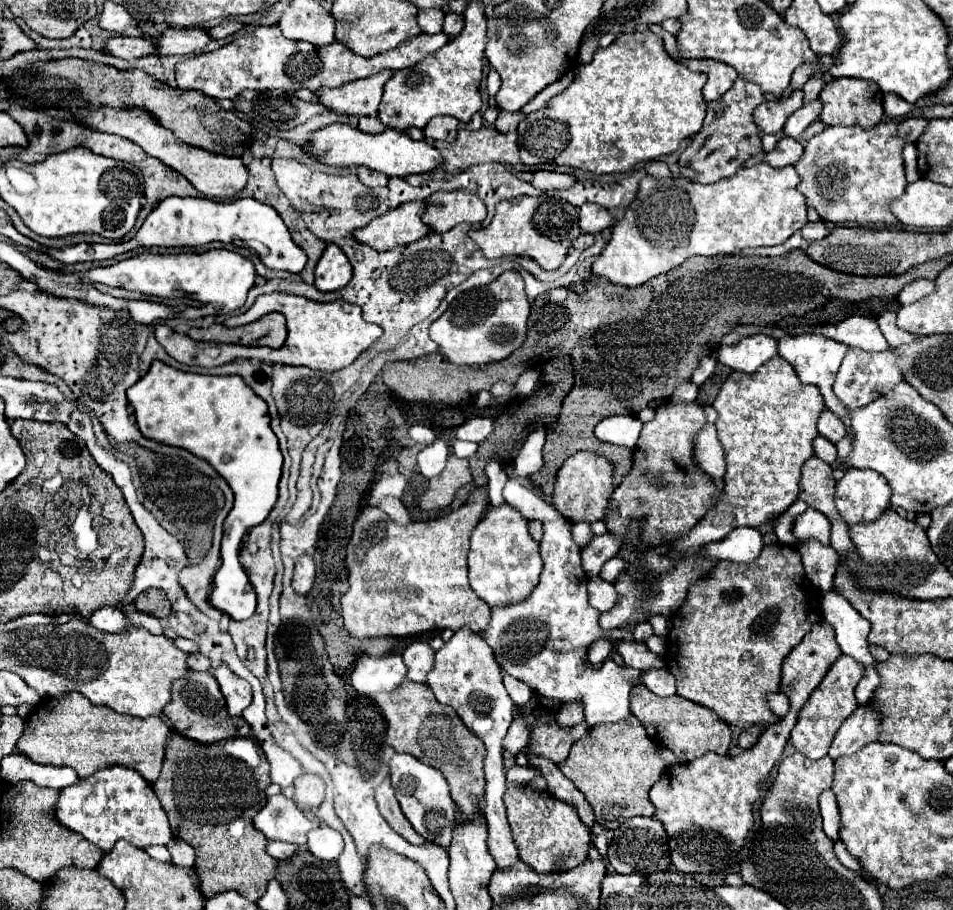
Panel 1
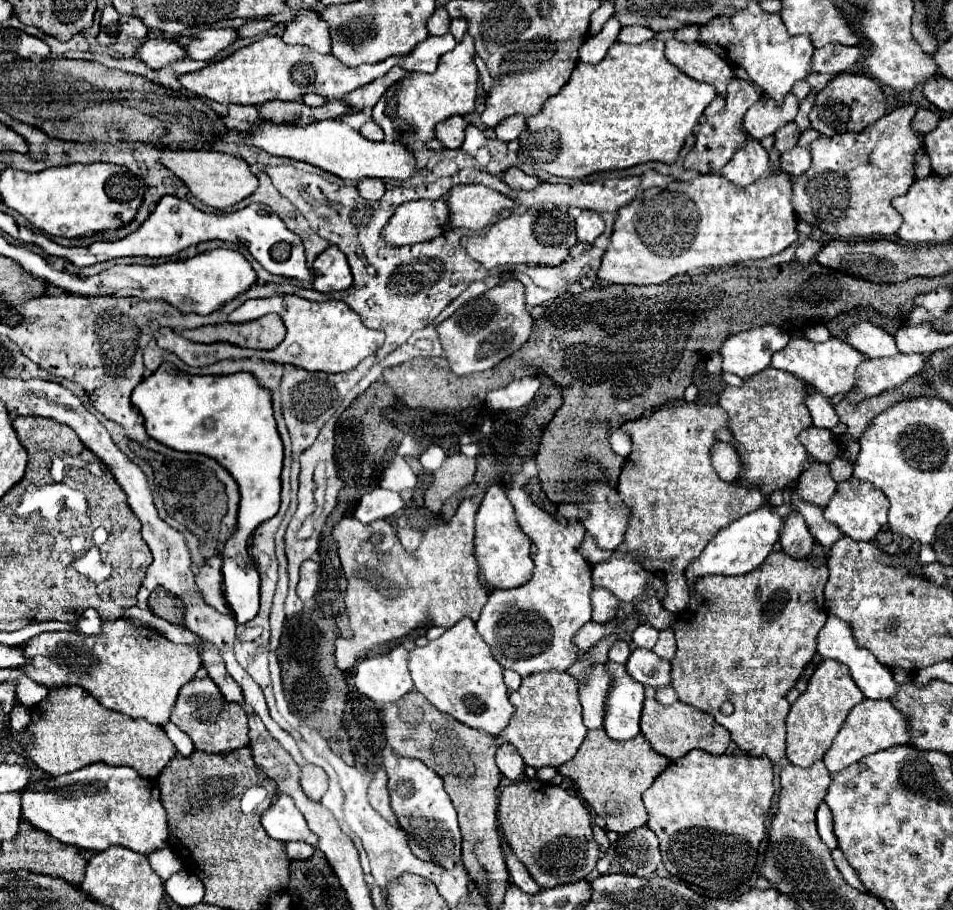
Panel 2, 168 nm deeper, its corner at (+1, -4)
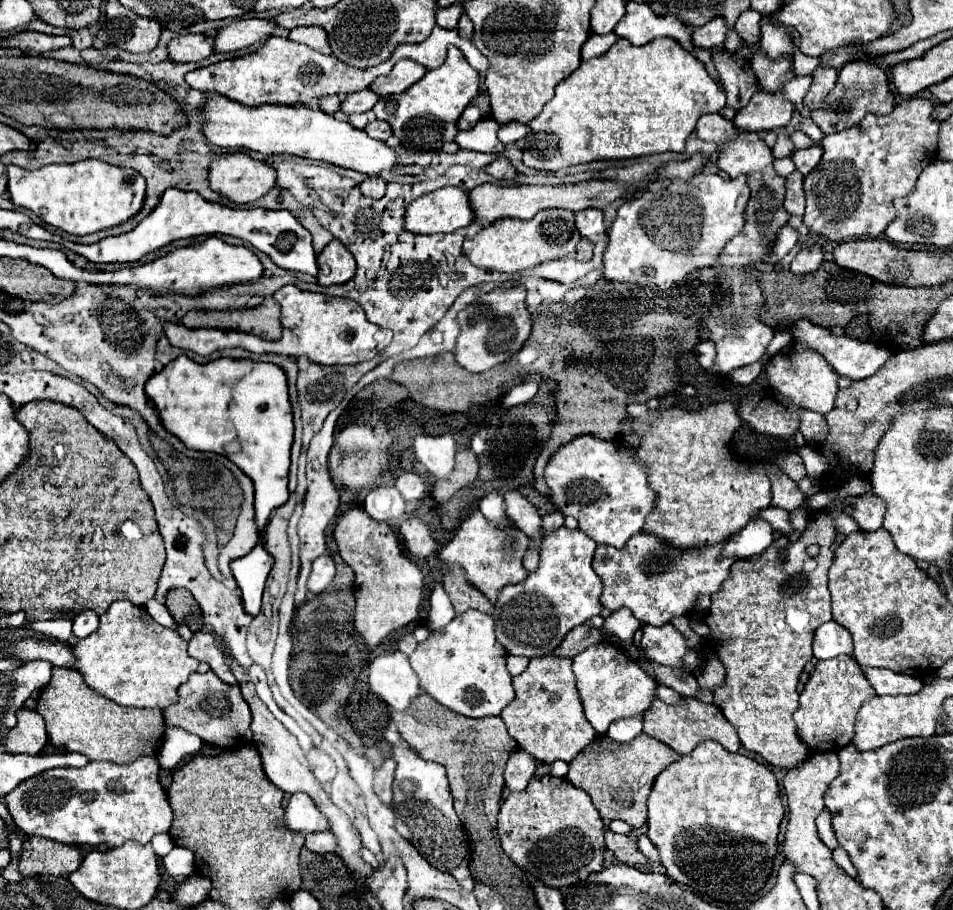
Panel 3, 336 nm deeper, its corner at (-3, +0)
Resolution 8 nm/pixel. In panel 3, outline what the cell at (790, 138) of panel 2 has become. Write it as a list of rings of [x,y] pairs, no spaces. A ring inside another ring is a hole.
[[[781,133],[773,147],[773,157],[781,159],[781,157],[789,157],[789,155],[791,155],[791,139],[787,133]]]

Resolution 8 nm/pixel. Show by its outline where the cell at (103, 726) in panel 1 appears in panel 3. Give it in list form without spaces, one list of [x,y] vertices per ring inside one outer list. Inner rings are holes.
[[[53,667],[53,677],[41,691],[35,709],[47,723],[51,745],[87,755],[91,761],[131,763],[137,757],[157,755],[161,749],[163,717],[159,709],[121,707],[85,685],[77,669]]]

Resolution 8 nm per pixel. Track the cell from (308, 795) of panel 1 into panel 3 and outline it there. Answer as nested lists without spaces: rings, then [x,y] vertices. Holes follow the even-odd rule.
[[[313,747],[313,749],[307,753],[307,759],[309,759],[309,765],[311,765],[315,777],[317,777],[321,783],[331,781],[331,779],[335,777],[335,773],[337,773],[335,761],[333,761],[327,753],[323,753],[321,749]]]

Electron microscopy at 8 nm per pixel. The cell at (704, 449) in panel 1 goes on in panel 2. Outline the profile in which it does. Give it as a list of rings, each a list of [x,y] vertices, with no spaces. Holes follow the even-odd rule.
[[[717,441],[711,449],[711,463],[723,481],[735,481],[739,473],[739,459],[731,443]]]

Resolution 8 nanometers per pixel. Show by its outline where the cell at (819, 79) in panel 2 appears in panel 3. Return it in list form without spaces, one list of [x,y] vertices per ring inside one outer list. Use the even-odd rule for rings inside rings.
[[[812,76],[793,77],[791,81],[787,81],[783,85],[781,91],[783,91],[783,95],[785,95],[787,101],[791,101],[795,107],[799,107],[801,101],[803,101],[803,97],[805,97],[805,93],[809,91],[811,82]]]

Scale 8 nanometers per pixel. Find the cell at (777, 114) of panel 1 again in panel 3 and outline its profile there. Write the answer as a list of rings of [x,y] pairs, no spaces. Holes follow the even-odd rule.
[[[757,91],[747,107],[737,111],[733,123],[739,131],[773,131],[781,129],[791,121],[795,107],[789,103],[783,93]]]

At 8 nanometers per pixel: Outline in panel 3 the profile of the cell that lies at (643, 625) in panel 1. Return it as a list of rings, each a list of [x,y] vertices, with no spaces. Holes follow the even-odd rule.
[[[671,623],[661,625],[661,627],[645,625],[641,649],[643,649],[645,657],[653,663],[671,667],[677,673],[687,671],[683,665],[683,657],[687,655],[689,647],[685,643],[683,633],[679,633]]]

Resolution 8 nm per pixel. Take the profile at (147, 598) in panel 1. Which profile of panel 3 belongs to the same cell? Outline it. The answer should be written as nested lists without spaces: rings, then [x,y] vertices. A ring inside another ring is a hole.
[[[171,589],[167,593],[167,609],[179,625],[187,625],[193,633],[203,629],[203,613],[195,597],[187,589]]]

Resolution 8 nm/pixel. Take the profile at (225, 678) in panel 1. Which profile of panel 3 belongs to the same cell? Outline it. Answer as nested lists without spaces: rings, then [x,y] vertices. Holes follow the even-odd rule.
[[[205,631],[195,633],[193,639],[189,641],[189,655],[195,657],[197,661],[205,661],[221,681],[225,681],[229,685],[237,683],[237,679],[233,677],[233,673],[227,665],[227,659],[223,655],[223,649],[219,647],[219,641],[215,639],[215,635],[205,633]]]

